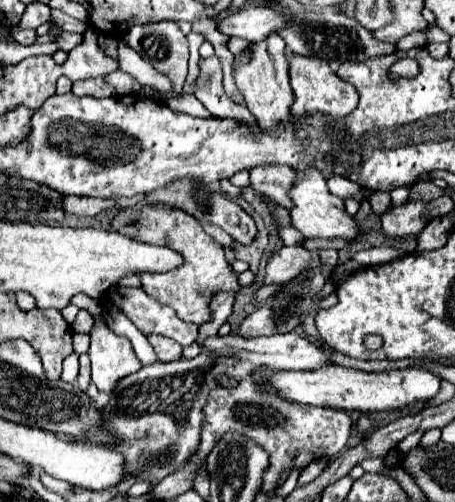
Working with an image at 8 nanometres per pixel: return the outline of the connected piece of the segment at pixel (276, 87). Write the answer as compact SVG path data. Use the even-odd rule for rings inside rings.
M272 32L272 36L268 36L268 40L250 42L246 48L250 52L248 62L238 64L232 72L234 82L246 100L248 110L254 114L254 118L262 130L270 130L276 122L292 118L290 106L294 102L294 94L290 88L288 60L284 56L284 48L286 48L286 44L284 44L284 40L280 40L280 36L276 32Z

